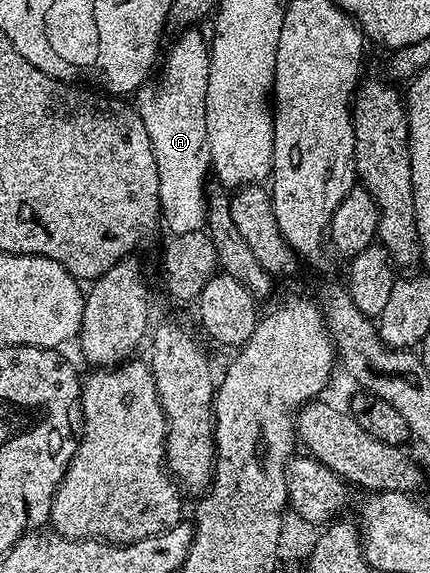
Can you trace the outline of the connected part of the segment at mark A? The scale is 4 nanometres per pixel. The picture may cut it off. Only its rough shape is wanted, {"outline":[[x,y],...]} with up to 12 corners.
{"outline":[[180,32],[139,106],[160,218],[203,229],[210,46]]}

